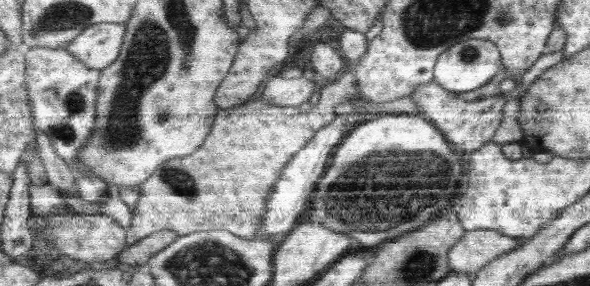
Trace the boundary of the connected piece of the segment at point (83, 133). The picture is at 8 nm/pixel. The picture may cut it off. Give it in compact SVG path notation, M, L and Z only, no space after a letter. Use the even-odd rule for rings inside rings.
M33 47L27 49L26 53L29 66L29 92L36 126L49 137L55 152L62 157L76 177L89 177L95 180L94 172L90 172L78 160L81 148L85 147L95 128L97 86L101 70L89 68L62 48Z

